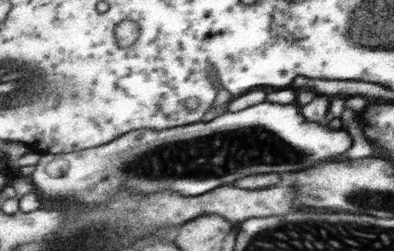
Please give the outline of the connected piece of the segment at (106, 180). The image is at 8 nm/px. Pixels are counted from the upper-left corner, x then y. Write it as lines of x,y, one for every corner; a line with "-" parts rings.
265,101
221,115
209,123
204,121
167,131
133,131
111,145
107,143
67,155
45,155
32,174
32,183
35,189
41,190
45,201
59,199
64,205
67,202
106,202
123,190
147,195
163,189
175,189
186,196
205,195
247,175
295,173
327,161
339,161
345,152
353,149
353,145
355,141
346,130
327,129
321,123
309,123
296,102
279,104

